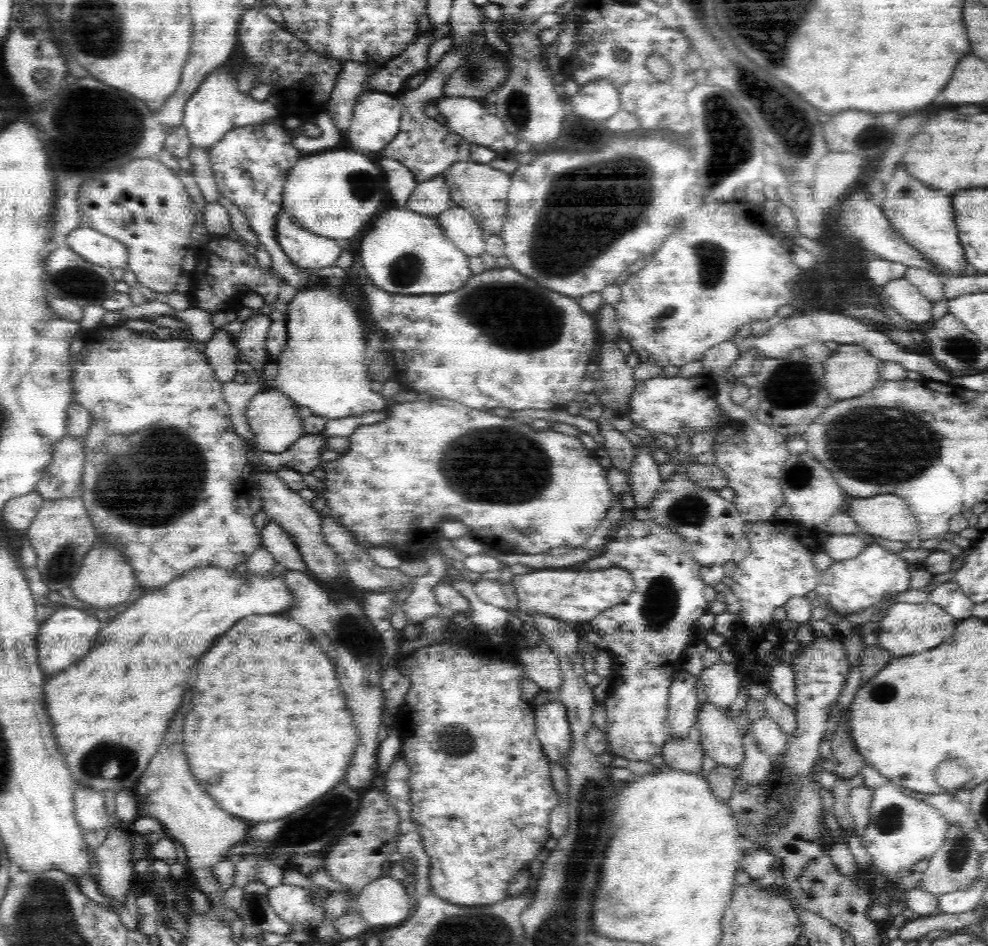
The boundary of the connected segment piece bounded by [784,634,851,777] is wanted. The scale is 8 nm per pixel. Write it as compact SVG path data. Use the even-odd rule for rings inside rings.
M836 634L831 639L822 635L814 636L815 639L809 645L800 644L797 655L791 661L795 670L797 705L794 709L797 729L790 736L789 746L784 754L784 773L798 777L813 773L814 767L820 762L818 749L828 726L828 716L846 684L846 676L851 671L841 637Z

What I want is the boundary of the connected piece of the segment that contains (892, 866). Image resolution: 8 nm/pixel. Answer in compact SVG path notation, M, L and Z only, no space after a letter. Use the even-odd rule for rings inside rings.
M890 782L873 790L869 813L870 824L864 830L861 844L872 857L871 870L888 878L896 878L897 872L910 870L918 860L932 857L943 845L950 827L938 809L923 799L906 796Z

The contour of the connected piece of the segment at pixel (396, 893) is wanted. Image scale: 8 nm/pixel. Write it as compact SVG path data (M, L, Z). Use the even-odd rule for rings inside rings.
M385 874L364 886L356 901L366 924L380 930L405 921L414 909L402 882Z

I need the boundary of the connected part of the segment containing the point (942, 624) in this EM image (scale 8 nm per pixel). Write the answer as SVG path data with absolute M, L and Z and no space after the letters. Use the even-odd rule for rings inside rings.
M929 601L923 604L900 602L884 611L883 618L878 624L876 644L890 651L892 658L916 654L942 644L952 632L955 632L959 621L948 614L944 608Z

